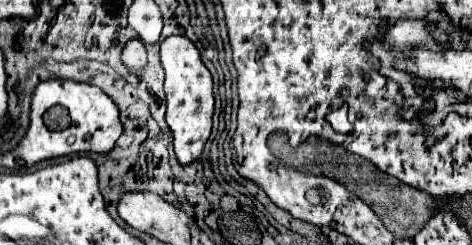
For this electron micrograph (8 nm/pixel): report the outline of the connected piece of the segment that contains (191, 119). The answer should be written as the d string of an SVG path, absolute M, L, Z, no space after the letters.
M168 36L160 42L160 62L166 72L164 92L166 92L166 124L174 138L174 152L180 164L190 164L196 160L204 142L210 136L214 96L212 96L212 76L200 60L200 52L186 36Z

